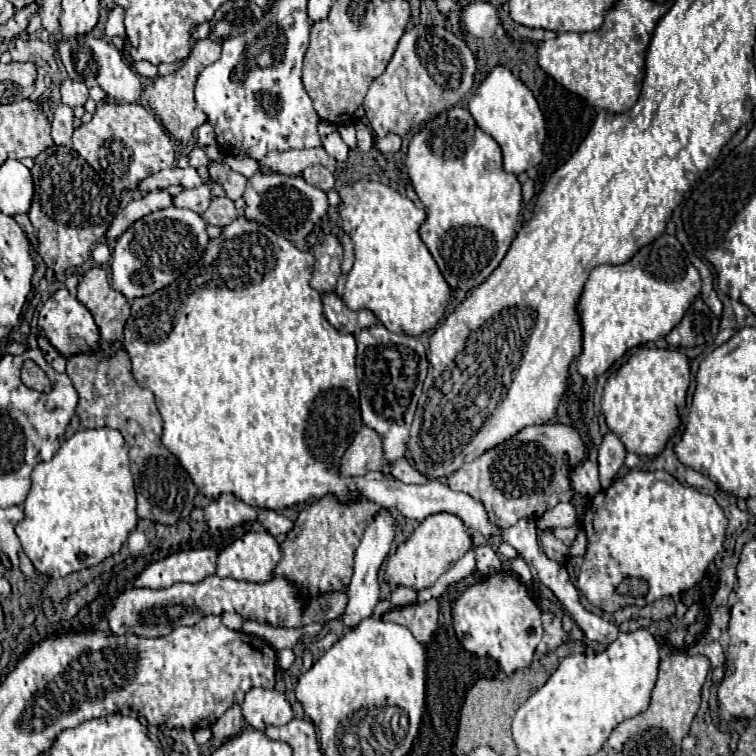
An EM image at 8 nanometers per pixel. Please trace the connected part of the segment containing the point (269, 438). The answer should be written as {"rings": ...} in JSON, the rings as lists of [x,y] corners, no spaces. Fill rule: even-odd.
{"rings":[[[237,216],[229,226],[223,226],[219,238],[209,240],[203,258],[195,266],[169,286],[131,302],[131,316],[125,324],[125,350],[133,366],[131,374],[139,386],[155,394],[155,404],[163,418],[163,444],[177,456],[197,490],[207,498],[233,494],[249,506],[269,510],[283,510],[311,496],[321,498],[325,494],[335,494],[343,502],[367,498],[383,508],[395,508],[405,518],[417,522],[437,512],[455,514],[467,528],[485,538],[497,536],[513,546],[519,556],[537,570],[539,580],[567,608],[583,634],[589,640],[611,644],[619,634],[617,626],[587,612],[582,606],[565,566],[549,560],[539,548],[533,520],[521,518],[517,524],[501,528],[483,504],[465,492],[453,492],[439,480],[415,486],[377,472],[371,480],[353,478],[353,488],[343,488],[343,480],[337,476],[335,468],[349,442],[359,428],[363,428],[355,366],[357,343],[351,334],[339,334],[331,328],[323,316],[321,294],[309,286],[313,262],[315,258],[311,252],[295,248],[293,242],[255,220]]]}

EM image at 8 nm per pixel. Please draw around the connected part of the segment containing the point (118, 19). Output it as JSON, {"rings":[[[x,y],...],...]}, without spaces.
{"rings":[[[115,6],[109,12],[109,20],[107,20],[107,28],[105,30],[125,30],[123,28],[123,8]]]}

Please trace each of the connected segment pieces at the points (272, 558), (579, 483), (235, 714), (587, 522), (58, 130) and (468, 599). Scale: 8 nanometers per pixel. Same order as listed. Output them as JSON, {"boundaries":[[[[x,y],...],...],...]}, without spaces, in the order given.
{"boundaries":[[[[247,532],[229,544],[217,560],[217,576],[245,582],[267,582],[281,560],[277,540],[267,532]]],[[[591,460],[581,462],[573,472],[571,472],[571,484],[573,490],[585,496],[595,496],[601,490],[599,484],[599,474],[597,474],[597,464]]],[[[233,704],[233,706],[211,726],[211,732],[213,732],[213,738],[225,740],[225,738],[231,738],[231,736],[239,734],[243,728],[245,728],[245,720],[243,720],[243,716],[241,716],[239,704]]],[[[631,468],[627,474],[617,476],[609,488],[601,490],[591,500],[591,508],[583,518],[583,526],[587,534],[587,552],[583,556],[577,586],[593,606],[611,614],[625,608],[625,600],[617,594],[617,586],[627,576],[647,580],[647,604],[663,596],[679,596],[681,592],[693,588],[703,578],[713,558],[723,550],[727,518],[711,496],[697,492],[691,486],[683,486],[669,472],[643,472]]],[[[61,104],[55,110],[55,116],[51,120],[51,138],[57,146],[71,146],[73,119],[73,110],[67,104]]],[[[497,572],[481,584],[469,586],[453,606],[453,628],[465,650],[477,656],[491,656],[499,662],[505,674],[527,668],[533,660],[535,648],[541,642],[542,611],[515,576]]]]}

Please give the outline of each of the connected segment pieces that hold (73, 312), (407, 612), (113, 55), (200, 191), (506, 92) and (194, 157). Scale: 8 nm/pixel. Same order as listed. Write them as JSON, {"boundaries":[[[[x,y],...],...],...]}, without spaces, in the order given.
{"boundaries":[[[[67,288],[57,290],[43,304],[43,308],[39,312],[39,330],[63,356],[97,350],[97,346],[99,346],[99,330],[97,330],[97,324],[95,324],[91,312],[83,304],[79,304],[79,300],[73,298],[67,292]]],[[[433,598],[425,604],[411,604],[405,608],[391,610],[383,616],[383,620],[407,626],[411,634],[425,644],[437,630],[437,616],[439,616],[439,602]]],[[[79,34],[75,38],[63,38],[57,44],[57,50],[59,50],[59,58],[71,80],[79,80],[87,88],[97,84],[107,92],[107,96],[123,100],[123,102],[135,102],[139,98],[141,82],[137,74],[131,72],[131,68],[123,62],[121,52],[107,40],[95,38],[93,34]]],[[[199,186],[193,190],[183,190],[177,196],[173,196],[173,206],[177,208],[189,208],[197,214],[205,212],[211,202],[211,190],[207,186]]],[[[495,66],[491,74],[481,82],[467,108],[475,118],[477,126],[501,146],[505,172],[521,174],[529,166],[537,166],[541,162],[545,142],[545,118],[531,90],[507,68]]],[[[197,146],[189,152],[189,164],[191,164],[193,168],[207,166],[207,162],[209,162],[209,158],[207,158],[207,156],[205,156],[205,152],[203,152],[203,150],[199,150]]]]}

